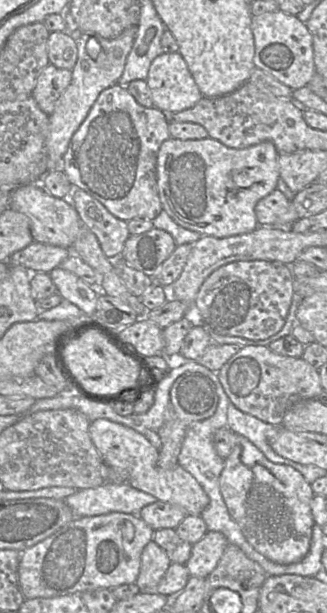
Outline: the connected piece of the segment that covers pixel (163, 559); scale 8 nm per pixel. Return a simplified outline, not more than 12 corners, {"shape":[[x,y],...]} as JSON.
{"shape":[[151,540],[143,548],[140,592],[157,593],[171,564],[169,553]]}

